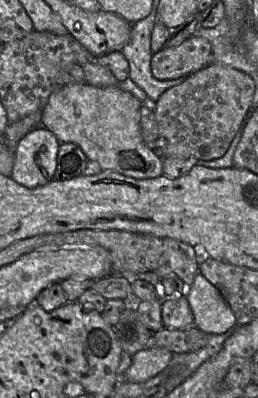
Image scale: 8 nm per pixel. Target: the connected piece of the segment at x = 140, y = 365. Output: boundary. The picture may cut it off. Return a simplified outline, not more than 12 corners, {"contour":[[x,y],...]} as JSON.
{"contour":[[148,347],[133,355],[127,381],[144,382],[168,367],[173,353]]}

